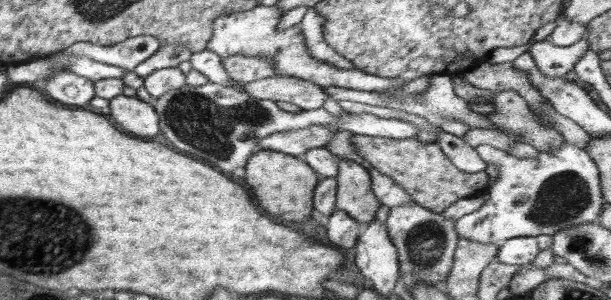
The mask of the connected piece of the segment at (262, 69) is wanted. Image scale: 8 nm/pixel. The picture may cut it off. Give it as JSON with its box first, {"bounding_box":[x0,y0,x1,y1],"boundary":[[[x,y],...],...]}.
{"bounding_box":[222,53,276,84],"boundary":[[[240,53],[240,55],[222,58],[222,65],[230,74],[230,78],[244,84],[276,75],[272,61],[268,57],[266,59],[244,57],[243,53]]]}

